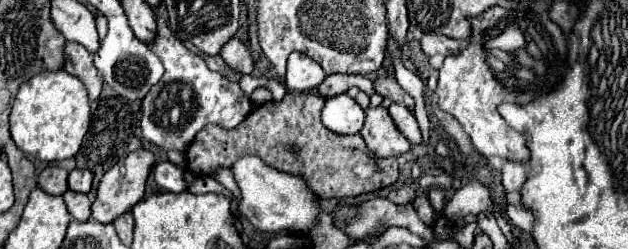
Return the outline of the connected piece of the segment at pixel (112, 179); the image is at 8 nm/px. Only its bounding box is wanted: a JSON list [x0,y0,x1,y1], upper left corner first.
[92,150,154,224]

